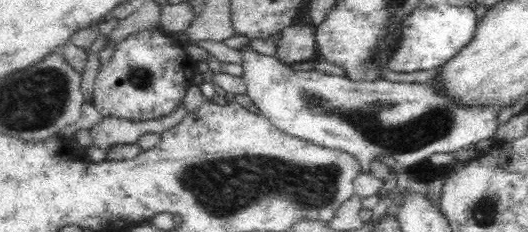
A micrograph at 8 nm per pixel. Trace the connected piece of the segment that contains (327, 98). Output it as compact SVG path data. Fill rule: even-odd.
M250 42L239 46L237 53L244 71L242 78L245 80L246 92L260 112L283 132L312 140L315 144L350 150L358 156L363 173L369 172L369 164L376 155L392 155L400 168L404 169L428 161L432 154L451 153L474 145L483 146L492 139L498 127L499 109L503 106L500 100L462 100L439 76L428 82L390 82L380 78L355 80L346 75L291 68L274 56L253 50Z

